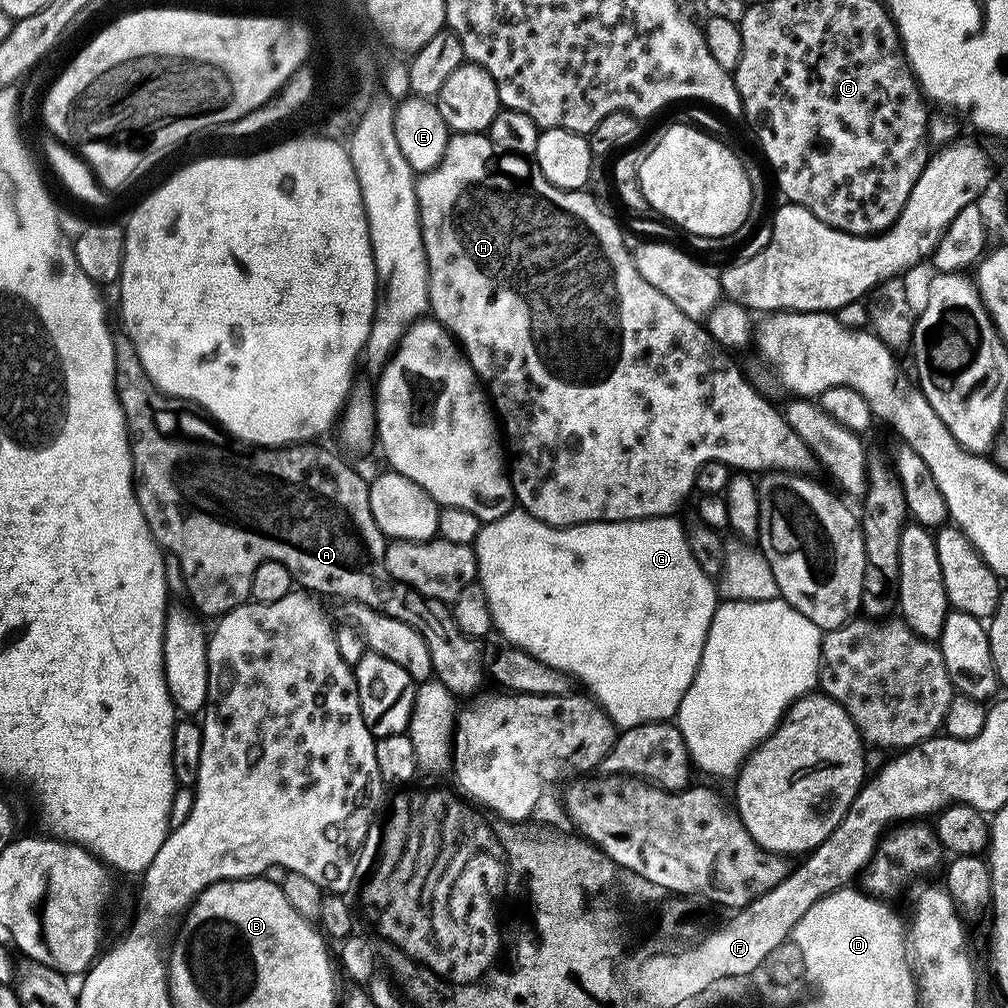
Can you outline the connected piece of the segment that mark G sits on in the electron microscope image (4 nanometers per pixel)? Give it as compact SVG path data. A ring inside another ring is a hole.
M513 510L508 512L502 518L497 520L487 521L481 527L480 533L476 535L476 543L474 545L476 550L476 571L478 573L478 582L486 590L486 598L490 602L490 614L492 615L492 623L495 631L501 632L505 636L509 645L515 646L519 649L523 649L532 655L536 659L540 659L542 662L549 664L557 671L567 674L569 677L581 680L590 693L591 699L595 700L597 704L603 708L604 713L612 719L613 724L617 729L623 730L626 728L637 728L643 724L655 724L657 722L668 722L675 717L677 710L680 708L682 698L686 694L686 690L690 686L690 682L694 678L694 674L698 670L700 665L700 659L702 658L702 650L704 649L704 643L708 637L708 631L710 630L710 622L712 616L716 613L716 606L718 603L718 588L714 583L713 577L710 577L704 573L702 566L698 566L698 562L694 562L694 554L690 554L690 546L688 545L688 534L685 525L680 525L676 518L672 516L654 516L651 520L600 520L596 524L574 524L571 528L557 528L550 524L544 524L540 520L535 520L531 514L523 510Z

